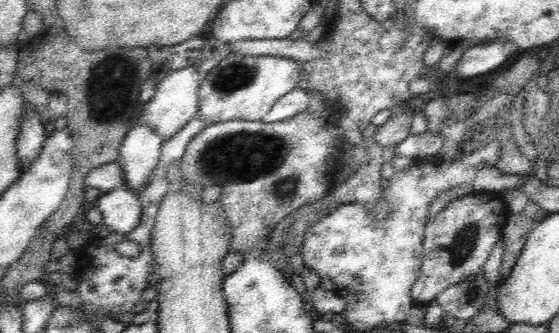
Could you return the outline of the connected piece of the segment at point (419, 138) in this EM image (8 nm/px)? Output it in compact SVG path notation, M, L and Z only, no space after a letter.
M427 130L421 134L409 134L399 144L396 144L395 154L412 159L439 158L439 150L441 150L443 141L443 135L440 132Z

